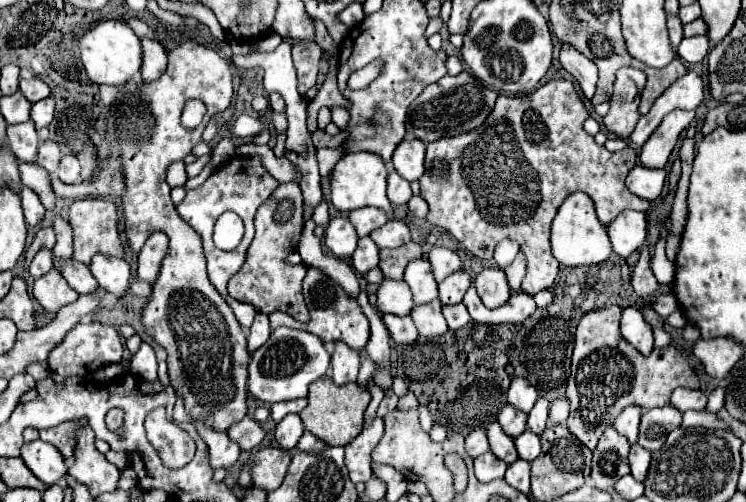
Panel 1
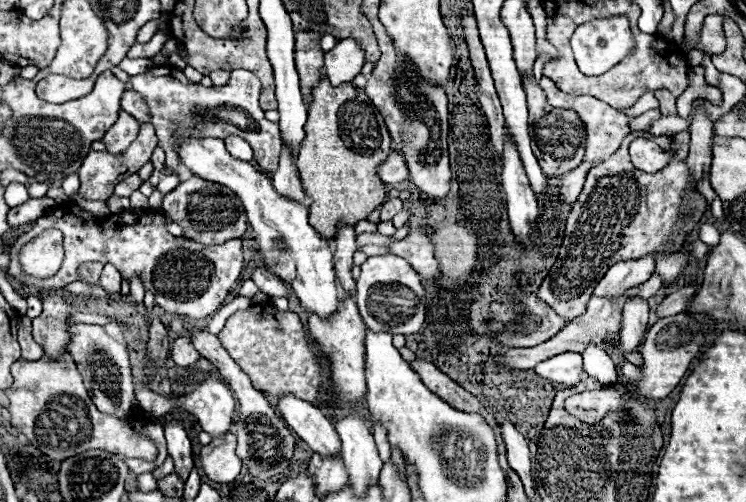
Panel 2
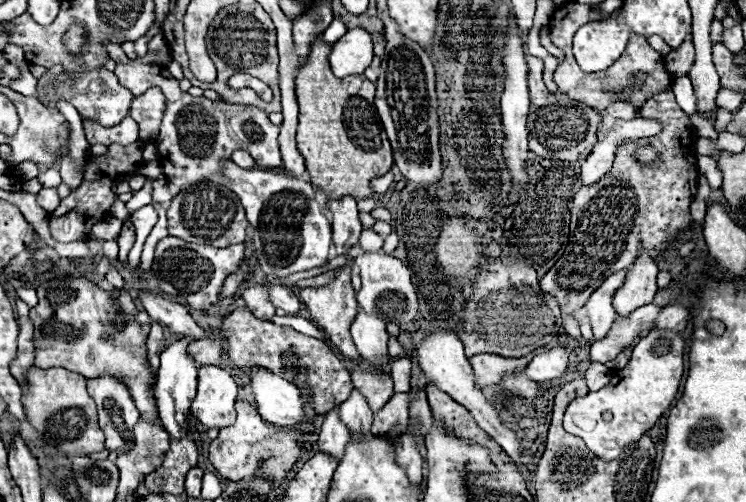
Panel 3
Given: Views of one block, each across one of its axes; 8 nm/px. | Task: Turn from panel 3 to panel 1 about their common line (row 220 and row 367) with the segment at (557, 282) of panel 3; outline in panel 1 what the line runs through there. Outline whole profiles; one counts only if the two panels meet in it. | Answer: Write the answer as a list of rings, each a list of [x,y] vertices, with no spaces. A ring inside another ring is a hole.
[[[618,306],[592,310],[580,318],[574,336],[574,354],[566,388],[566,398],[570,402],[566,426],[590,450],[596,448],[600,434],[612,426],[616,414],[626,406],[636,404],[646,410],[666,406],[674,388],[700,388],[698,376],[674,346],[654,348],[650,356],[640,356],[640,352],[620,336],[620,314],[622,308]]]

